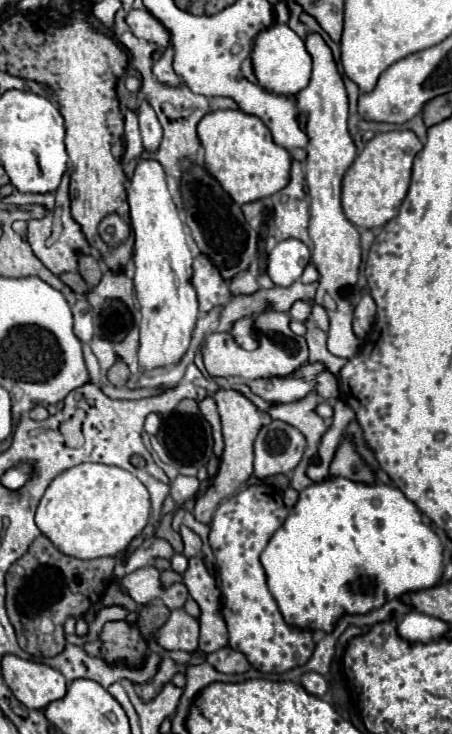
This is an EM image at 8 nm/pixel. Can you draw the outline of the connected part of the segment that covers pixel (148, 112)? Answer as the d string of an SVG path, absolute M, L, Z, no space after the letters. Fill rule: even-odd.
M142 101L140 109L138 109L138 119L140 119L140 131L142 131L142 141L144 141L144 149L146 151L156 151L156 147L160 147L160 139L162 139L162 127L156 119L156 113L152 111L152 107Z

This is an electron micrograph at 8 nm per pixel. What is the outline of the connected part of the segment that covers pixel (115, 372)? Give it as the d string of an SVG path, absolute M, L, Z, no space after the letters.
M118 359L118 361L110 367L110 371L108 371L108 379L110 379L110 383L116 385L116 387L122 387L122 385L128 381L128 377L130 377L128 365L126 365L122 359Z

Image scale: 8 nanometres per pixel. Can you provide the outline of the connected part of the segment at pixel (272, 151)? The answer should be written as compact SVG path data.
M216 109L200 119L196 131L204 147L206 171L238 205L270 197L286 187L292 157L284 147L272 141L268 127L258 117L246 115L238 109Z

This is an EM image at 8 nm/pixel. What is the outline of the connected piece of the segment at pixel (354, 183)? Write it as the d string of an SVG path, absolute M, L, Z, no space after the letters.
M408 129L374 135L364 145L364 151L354 159L354 163L346 171L341 187L343 211L356 227L376 229L398 215L402 199L408 193L412 161L420 149L420 139Z

